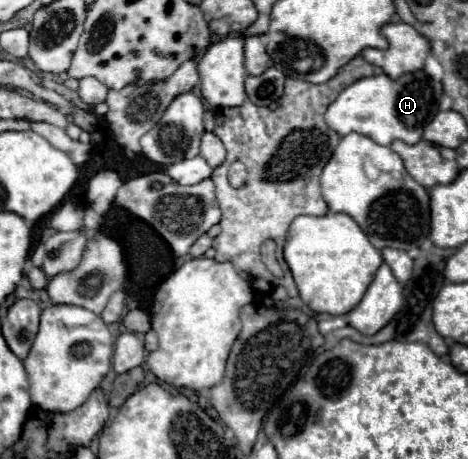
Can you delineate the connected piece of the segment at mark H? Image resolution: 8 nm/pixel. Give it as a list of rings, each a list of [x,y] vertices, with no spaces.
[[[423,70],[403,74],[397,80],[391,80],[387,74],[369,76],[345,88],[337,96],[337,100],[329,104],[325,112],[325,122],[339,136],[357,132],[373,138],[377,144],[383,144],[383,146],[389,146],[393,140],[417,144],[423,136],[425,126],[439,112],[441,96],[443,96],[441,82],[435,82]]]

